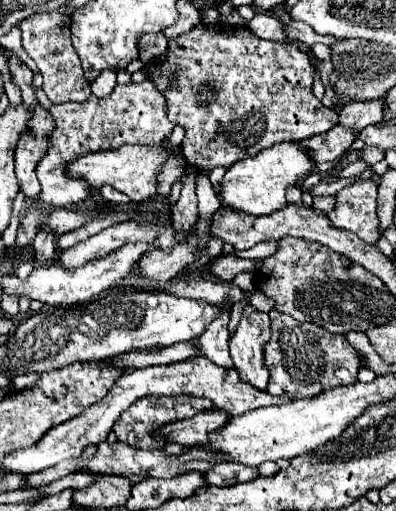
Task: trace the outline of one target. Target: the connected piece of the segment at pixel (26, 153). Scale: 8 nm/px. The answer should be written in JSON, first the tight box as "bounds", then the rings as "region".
{"bounds":[16,133,48,199],"region":[[[26,133],[26,141],[18,145],[16,149],[16,177],[20,181],[20,189],[26,193],[28,199],[36,199],[40,193],[38,177],[36,177],[36,165],[40,157],[48,149],[48,139],[46,135],[36,135],[36,133]]]}

